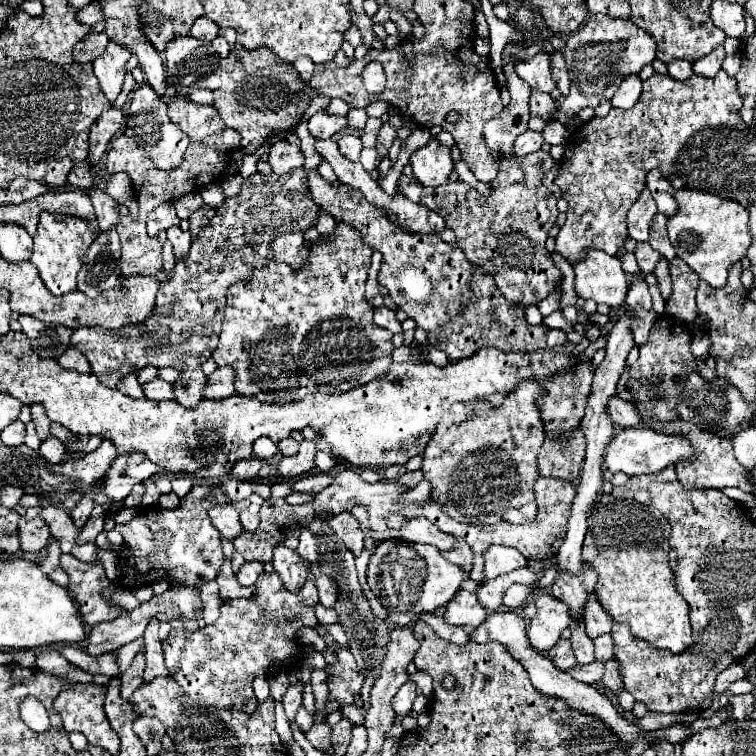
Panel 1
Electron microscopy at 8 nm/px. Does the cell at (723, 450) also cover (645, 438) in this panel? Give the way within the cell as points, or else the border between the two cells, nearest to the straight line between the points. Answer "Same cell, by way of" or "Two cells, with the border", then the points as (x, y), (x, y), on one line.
Two cells, with the border (659, 429), (659, 431), (663, 432), (664, 434), (683, 434), (694, 445), (695, 458), (692, 460), (686, 460), (685, 462), (677, 463), (675, 465)

